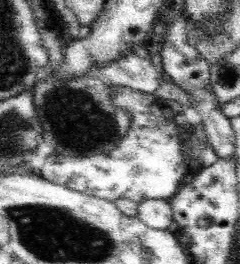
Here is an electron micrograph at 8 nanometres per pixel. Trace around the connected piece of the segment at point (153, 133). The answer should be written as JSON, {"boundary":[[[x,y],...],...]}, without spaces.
{"boundary":[[[109,87],[112,91],[113,105],[131,113],[131,124],[121,138],[119,146],[107,154],[93,154],[93,156],[47,156],[44,160],[39,176],[59,186],[69,187],[71,190],[88,194],[89,196],[115,202],[117,198],[128,198],[140,204],[148,200],[169,200],[180,188],[183,175],[186,173],[183,145],[183,131],[174,120],[166,120],[161,105],[155,95],[139,93],[129,87]]]}

